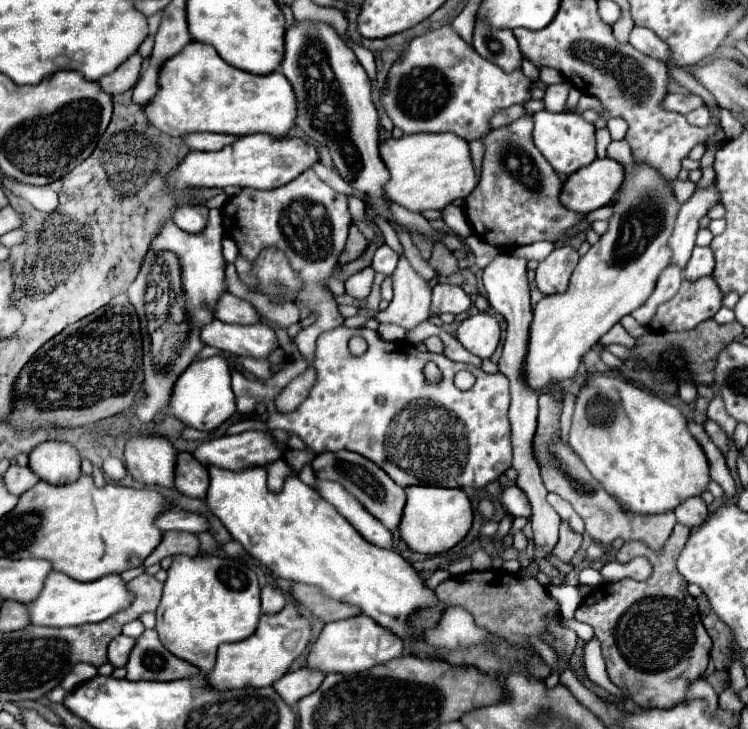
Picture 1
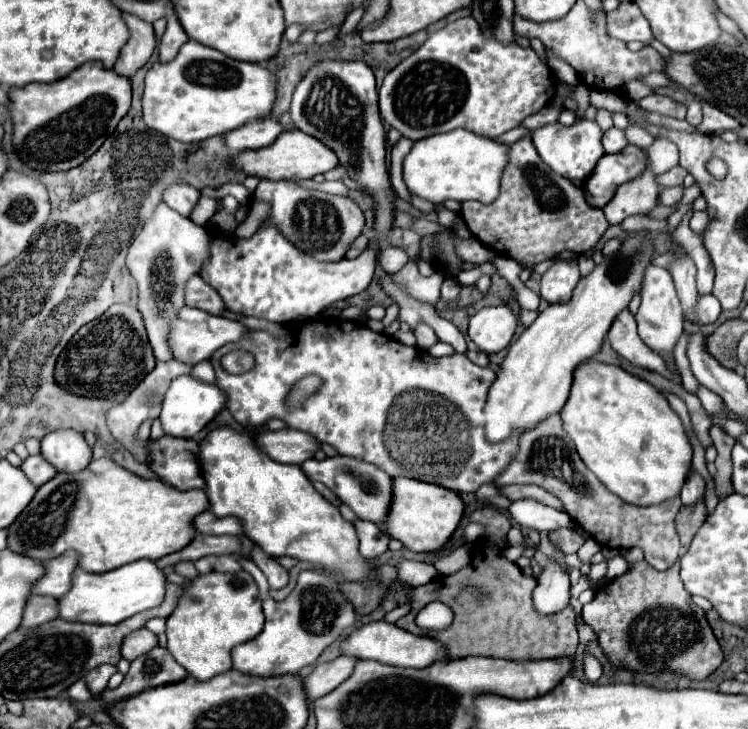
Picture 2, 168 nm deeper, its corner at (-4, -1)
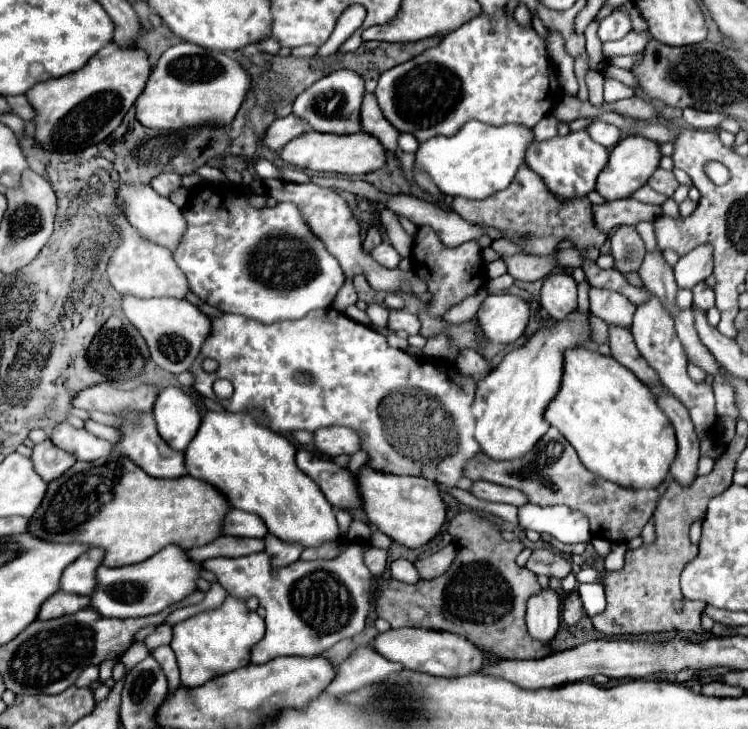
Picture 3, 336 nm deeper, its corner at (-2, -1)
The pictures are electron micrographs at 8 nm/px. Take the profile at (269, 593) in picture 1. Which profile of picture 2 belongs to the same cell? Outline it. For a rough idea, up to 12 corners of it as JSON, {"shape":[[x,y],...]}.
{"shape":[[259,546],[253,548],[253,562],[269,580],[269,590],[289,584],[289,572],[273,562]]}

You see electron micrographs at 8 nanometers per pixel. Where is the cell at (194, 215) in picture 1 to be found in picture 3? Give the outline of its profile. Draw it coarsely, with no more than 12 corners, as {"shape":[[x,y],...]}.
{"shape":[[165,172],[151,180],[151,188],[169,196],[181,186],[181,176]]}

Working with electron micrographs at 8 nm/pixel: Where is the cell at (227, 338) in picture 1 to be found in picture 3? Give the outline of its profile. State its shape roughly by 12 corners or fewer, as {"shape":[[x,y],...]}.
{"shape":[[123,294],[127,320],[171,374],[197,358],[209,318],[187,300]]}

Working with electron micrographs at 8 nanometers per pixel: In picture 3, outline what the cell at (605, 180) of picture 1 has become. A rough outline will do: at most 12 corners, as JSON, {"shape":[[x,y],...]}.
{"shape":[[629,136],[597,178],[607,200],[629,198],[661,160],[659,142]]}

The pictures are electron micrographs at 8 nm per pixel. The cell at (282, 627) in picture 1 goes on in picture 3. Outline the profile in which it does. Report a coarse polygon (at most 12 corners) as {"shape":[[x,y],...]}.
{"shape":[[363,542],[273,572],[265,552],[211,558],[229,594],[259,598],[251,664],[319,656],[365,628]]}

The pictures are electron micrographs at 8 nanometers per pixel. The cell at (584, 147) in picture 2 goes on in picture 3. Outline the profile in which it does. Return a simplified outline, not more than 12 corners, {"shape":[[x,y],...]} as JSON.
{"shape":[[585,130],[533,144],[525,164],[557,198],[595,190],[609,150]]}

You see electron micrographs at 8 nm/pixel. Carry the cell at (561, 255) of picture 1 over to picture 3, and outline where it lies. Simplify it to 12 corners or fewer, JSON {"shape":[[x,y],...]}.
{"shape":[[567,272],[545,278],[539,298],[553,320],[577,310],[577,282]]}

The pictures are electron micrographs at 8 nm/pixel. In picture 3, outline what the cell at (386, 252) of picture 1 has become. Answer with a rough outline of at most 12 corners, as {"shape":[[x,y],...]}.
{"shape":[[381,242],[371,250],[383,268],[397,268],[401,256],[389,244]]}

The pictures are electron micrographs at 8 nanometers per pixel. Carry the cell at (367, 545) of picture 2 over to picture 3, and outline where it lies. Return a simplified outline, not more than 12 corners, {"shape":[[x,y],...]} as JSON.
{"shape":[[367,544],[365,564],[375,578],[387,572],[387,550]]}

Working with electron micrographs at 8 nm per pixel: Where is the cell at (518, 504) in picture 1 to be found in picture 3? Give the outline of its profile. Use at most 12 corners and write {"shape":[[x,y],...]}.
{"shape":[[525,504],[525,530],[565,544],[591,542],[589,520],[569,506]]}

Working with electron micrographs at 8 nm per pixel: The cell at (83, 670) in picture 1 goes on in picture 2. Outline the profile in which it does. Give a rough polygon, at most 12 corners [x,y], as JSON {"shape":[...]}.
{"shape":[[111,664],[87,672],[85,682],[91,694],[107,688],[117,668]]}

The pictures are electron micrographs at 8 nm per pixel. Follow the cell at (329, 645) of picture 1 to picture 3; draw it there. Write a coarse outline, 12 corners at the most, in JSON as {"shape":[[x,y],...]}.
{"shape":[[427,628],[379,634],[371,648],[407,670],[459,678],[485,654],[465,636]]}

